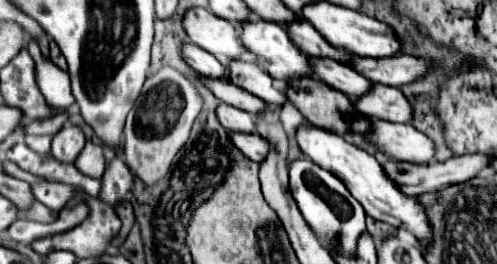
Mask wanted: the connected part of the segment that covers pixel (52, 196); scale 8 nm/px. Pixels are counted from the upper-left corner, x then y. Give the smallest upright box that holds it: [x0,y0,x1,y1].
[32,181,74,211]

